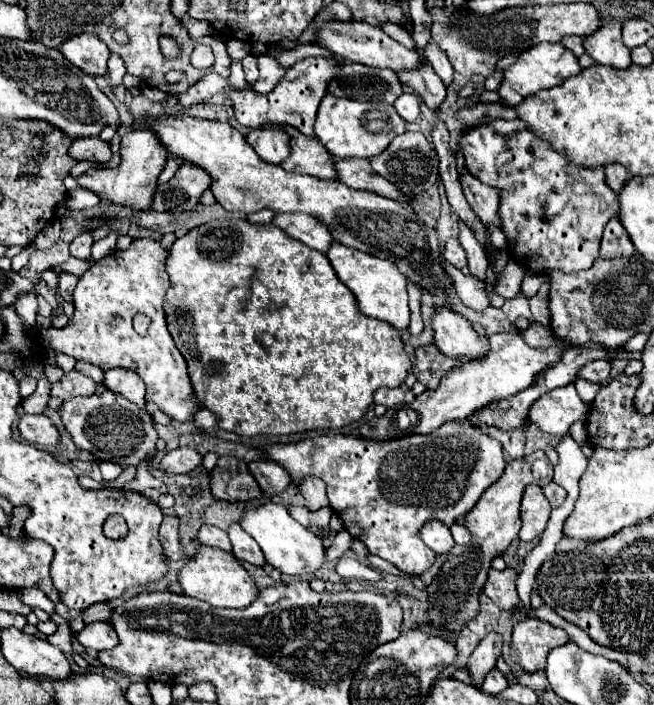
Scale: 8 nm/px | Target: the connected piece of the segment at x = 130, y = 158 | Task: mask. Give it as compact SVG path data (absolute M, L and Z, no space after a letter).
M137 130L137 132L127 132L121 138L121 162L115 168L103 170L103 172L85 172L77 178L81 188L87 188L103 202L113 202L113 204L123 204L133 210L147 210L153 192L157 188L157 176L165 168L165 144L151 132L151 130Z

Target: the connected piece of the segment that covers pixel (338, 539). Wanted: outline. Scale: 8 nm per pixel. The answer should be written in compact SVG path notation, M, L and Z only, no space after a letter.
M341 530L335 534L333 542L327 544L327 560L335 560L339 556L343 556L347 550L351 550L351 544L353 544L353 536L347 532L347 530Z

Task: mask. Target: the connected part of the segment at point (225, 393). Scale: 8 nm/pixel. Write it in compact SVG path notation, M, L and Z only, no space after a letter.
M223 218L207 222L199 228L189 230L185 236L177 238L167 256L167 274L171 280L171 288L165 296L165 314L169 332L187 360L189 376L193 382L195 396L199 404L209 408L219 418L219 428L241 434L241 436L255 436L255 434L299 434L311 430L339 430L351 422L363 418L367 408L373 402L373 392L381 386L397 388L403 384L411 370L411 358L407 356L401 340L401 332L393 326L369 318L357 310L357 300L353 292L341 284L327 260L325 254L313 252L313 248L305 248L299 240L294 240L273 228L273 224L249 224L245 218Z

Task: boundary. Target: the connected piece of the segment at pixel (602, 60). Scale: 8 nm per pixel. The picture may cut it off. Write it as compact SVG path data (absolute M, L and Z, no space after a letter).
M609 22L603 24L597 32L583 38L585 52L595 60L595 64L611 66L611 68L629 68L631 56L629 48L625 48L621 40L621 24Z

